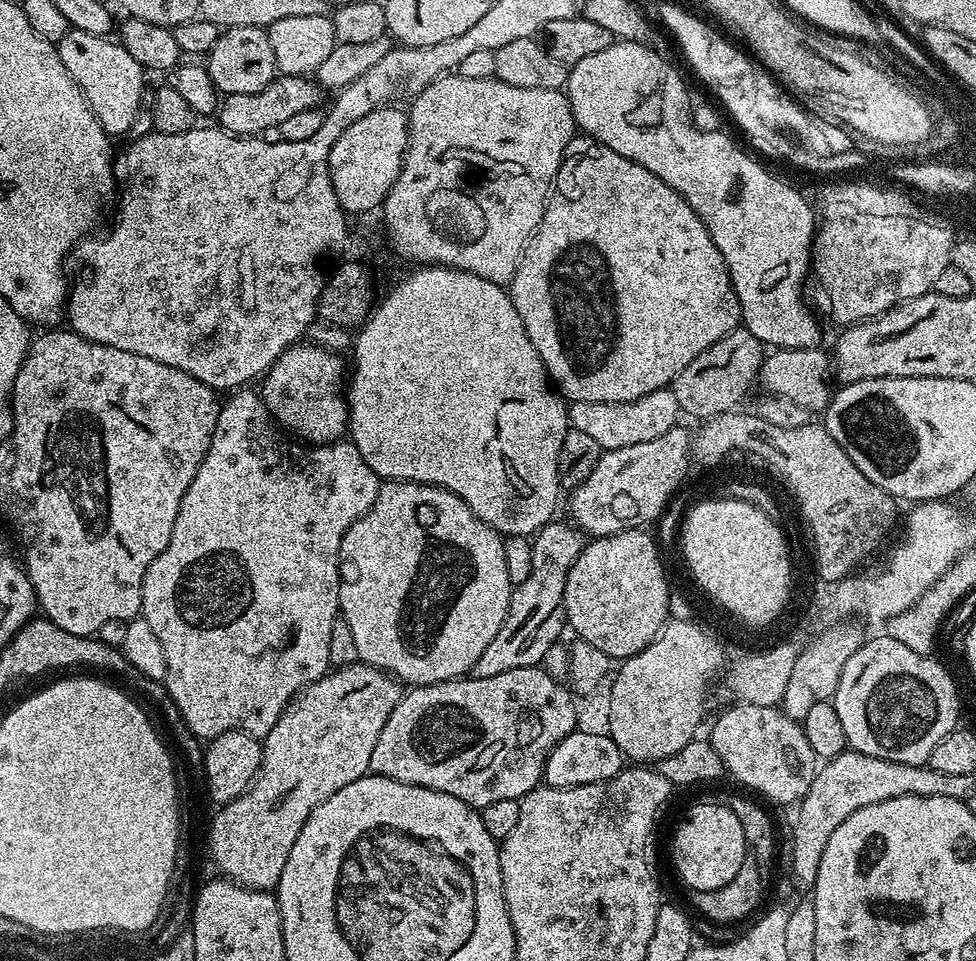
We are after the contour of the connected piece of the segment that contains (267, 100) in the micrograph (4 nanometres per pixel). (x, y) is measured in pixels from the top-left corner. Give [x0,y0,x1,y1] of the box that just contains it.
[218,75,322,136]

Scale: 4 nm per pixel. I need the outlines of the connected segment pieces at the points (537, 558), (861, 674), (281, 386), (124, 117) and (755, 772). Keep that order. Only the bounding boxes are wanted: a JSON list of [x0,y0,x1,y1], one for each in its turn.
[[470,522,585,678],[831,634,960,764],[262,342,348,446],[58,28,146,138],[710,702,818,805]]

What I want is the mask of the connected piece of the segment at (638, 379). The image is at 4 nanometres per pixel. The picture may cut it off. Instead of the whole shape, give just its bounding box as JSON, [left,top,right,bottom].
[510,135,741,402]

